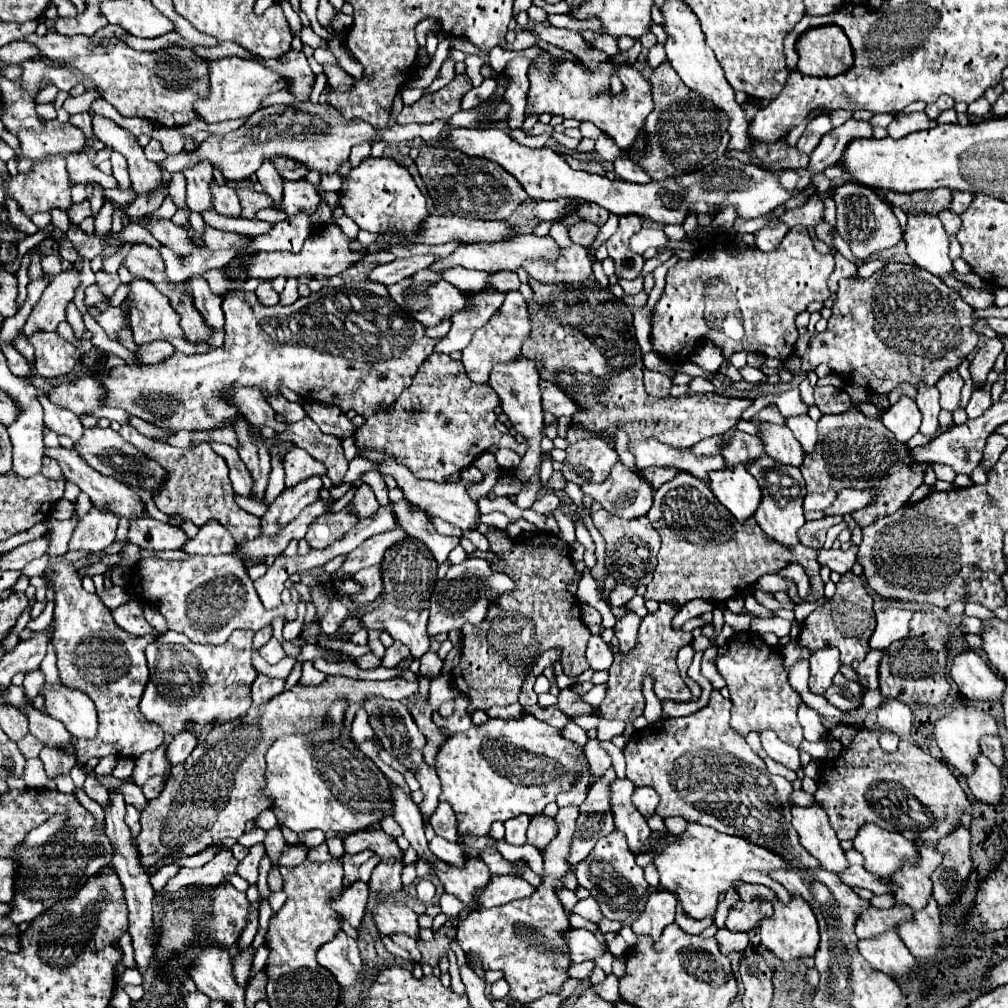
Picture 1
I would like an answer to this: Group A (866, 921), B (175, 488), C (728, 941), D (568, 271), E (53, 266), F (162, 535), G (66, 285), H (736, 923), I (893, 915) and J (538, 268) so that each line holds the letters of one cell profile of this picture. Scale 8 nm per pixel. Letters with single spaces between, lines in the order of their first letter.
A I
B
C
D J
E
F
G
H

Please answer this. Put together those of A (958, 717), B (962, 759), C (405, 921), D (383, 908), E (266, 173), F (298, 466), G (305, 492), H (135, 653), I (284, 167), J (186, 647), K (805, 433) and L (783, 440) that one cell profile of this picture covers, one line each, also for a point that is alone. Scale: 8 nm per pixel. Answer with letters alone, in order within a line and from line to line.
A B
C D
E
F
G
H
I
J
K
L

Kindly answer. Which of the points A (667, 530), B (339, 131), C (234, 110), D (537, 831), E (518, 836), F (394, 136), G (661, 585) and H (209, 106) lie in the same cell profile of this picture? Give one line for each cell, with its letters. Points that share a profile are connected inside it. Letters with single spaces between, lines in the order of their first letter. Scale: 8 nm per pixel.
A G
B F
C H
D
E

